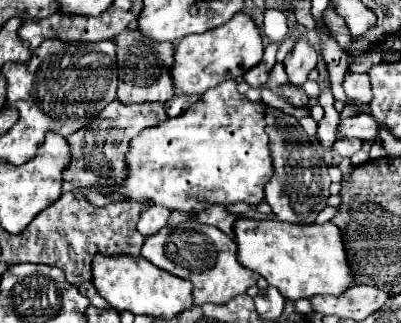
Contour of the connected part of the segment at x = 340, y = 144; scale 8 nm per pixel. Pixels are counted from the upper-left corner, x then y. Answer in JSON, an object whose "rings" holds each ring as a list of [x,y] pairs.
{"rings":[[[351,138],[351,140],[337,140],[335,142],[335,146],[333,146],[333,150],[337,152],[337,154],[341,154],[341,156],[347,156],[347,158],[351,158],[355,152],[359,152],[361,150],[361,140],[359,138]]]}

